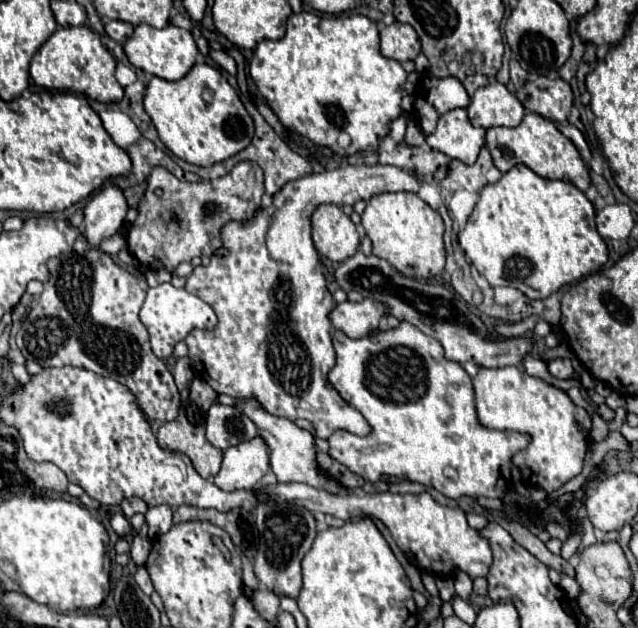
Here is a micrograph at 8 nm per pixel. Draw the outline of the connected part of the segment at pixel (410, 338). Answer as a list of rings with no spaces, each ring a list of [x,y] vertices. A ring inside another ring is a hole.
[[[400,321],[400,327],[370,335],[364,339],[350,339],[344,333],[334,333],[336,365],[328,379],[332,387],[356,407],[372,431],[366,437],[352,435],[348,431],[334,431],[330,443],[330,455],[344,463],[350,471],[364,481],[380,481],[390,477],[404,477],[422,485],[432,485],[436,491],[450,499],[462,495],[468,497],[502,497],[510,481],[510,459],[524,449],[530,437],[514,431],[492,431],[478,423],[474,407],[474,389],[468,373],[456,363],[446,361],[442,345],[424,335],[408,321]]]

